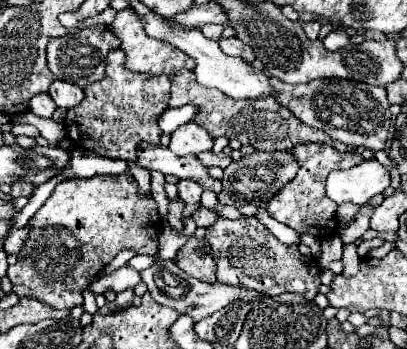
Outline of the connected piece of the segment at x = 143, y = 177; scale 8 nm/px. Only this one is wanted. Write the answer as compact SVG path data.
M128 162L130 164L130 174L136 178L138 182L138 190L144 194L144 196L150 196L152 194L152 188L150 188L150 172L146 168L140 168L136 162Z

